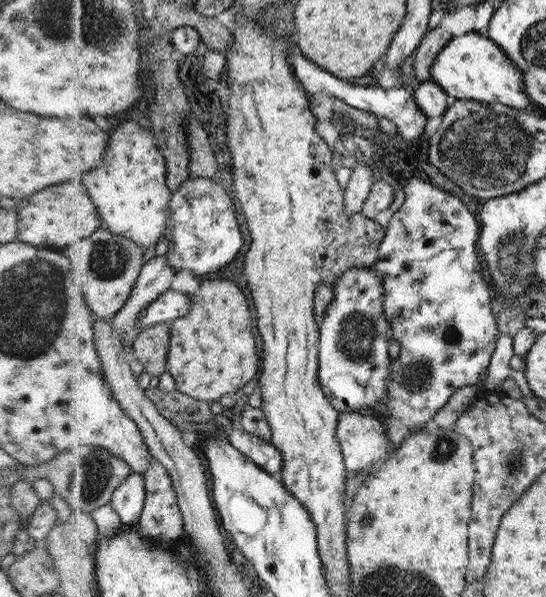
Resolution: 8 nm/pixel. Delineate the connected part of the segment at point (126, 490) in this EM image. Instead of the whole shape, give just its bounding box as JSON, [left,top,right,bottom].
[112,472,147,524]

